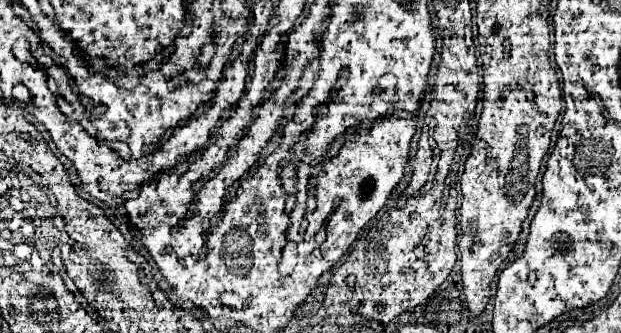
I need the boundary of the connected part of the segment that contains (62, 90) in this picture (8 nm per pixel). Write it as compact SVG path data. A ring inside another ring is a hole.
M54 66L56 68L56 94L58 96L62 96L66 102L70 102L70 104L78 104L80 100L78 100L78 94L72 90L72 86L70 86L70 80L66 76L66 70L62 68L62 66Z

